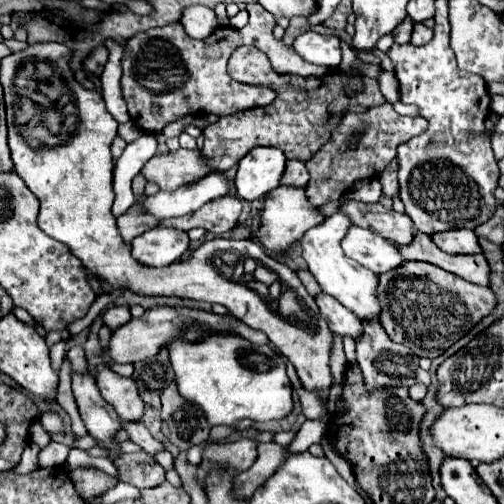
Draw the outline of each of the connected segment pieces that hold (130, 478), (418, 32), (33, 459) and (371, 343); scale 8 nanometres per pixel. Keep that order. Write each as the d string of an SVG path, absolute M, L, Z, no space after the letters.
M132 453L132 455L120 455L114 459L114 465L118 469L116 481L130 483L138 489L156 487L166 481L166 471L150 457L148 453Z
M422 23L414 25L414 33L412 33L412 45L426 45L432 39L432 29L424 27Z
M32 443L32 445L28 445L26 447L26 451L22 453L22 461L20 461L20 465L16 467L16 469L10 469L10 471L6 471L6 473L30 473L30 471L34 471L36 467L38 467L38 447Z
M362 321L362 337L358 337L356 341L356 359L360 363L364 381L368 389L376 389L376 387L388 387L388 385L414 385L414 383L430 383L430 375L428 371L420 369L418 365L418 357L410 355L410 349L394 343L388 333L384 331L384 327L380 325L380 321Z

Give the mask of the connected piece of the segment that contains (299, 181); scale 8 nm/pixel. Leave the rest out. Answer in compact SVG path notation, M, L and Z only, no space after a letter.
M288 161L286 171L282 175L280 185L290 185L290 187L306 187L308 183L308 171L302 161Z

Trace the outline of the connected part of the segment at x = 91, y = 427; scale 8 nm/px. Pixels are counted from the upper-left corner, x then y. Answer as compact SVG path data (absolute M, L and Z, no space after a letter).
M72 371L72 393L88 433L96 437L104 447L116 451L112 437L122 427L122 421L114 413L114 407L102 399L94 377L90 373Z

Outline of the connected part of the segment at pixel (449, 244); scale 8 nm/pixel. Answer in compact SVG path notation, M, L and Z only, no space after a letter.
M452 229L452 231L442 231L442 233L432 233L430 237L434 245L438 245L442 251L452 253L452 255L480 253L478 237L474 235L472 229Z

